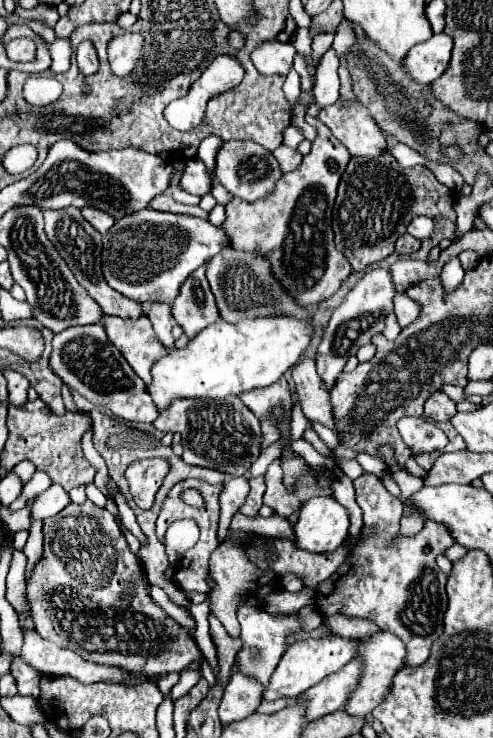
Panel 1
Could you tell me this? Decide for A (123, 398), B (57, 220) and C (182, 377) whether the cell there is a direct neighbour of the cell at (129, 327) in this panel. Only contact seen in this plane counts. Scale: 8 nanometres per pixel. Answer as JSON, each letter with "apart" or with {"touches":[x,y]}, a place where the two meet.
{"A":{"touches":[122,354]},"B":{"touches":[123,317]},"C":{"touches":[152,366]}}

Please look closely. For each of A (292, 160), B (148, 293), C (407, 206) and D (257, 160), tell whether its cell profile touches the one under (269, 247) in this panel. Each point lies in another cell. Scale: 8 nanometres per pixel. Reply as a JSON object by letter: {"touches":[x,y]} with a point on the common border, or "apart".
{"A":{"touches":[294,169]},"B":{"touches":[226,233]},"C":{"touches":[331,219]},"D":{"touches":[261,197]}}

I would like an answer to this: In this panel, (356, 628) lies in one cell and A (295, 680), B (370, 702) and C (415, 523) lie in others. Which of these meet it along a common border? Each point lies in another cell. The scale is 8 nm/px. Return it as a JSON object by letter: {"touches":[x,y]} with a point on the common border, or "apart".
{"A":{"touches":[344,637]},"B":{"touches":[369,637]},"C":"apart"}

